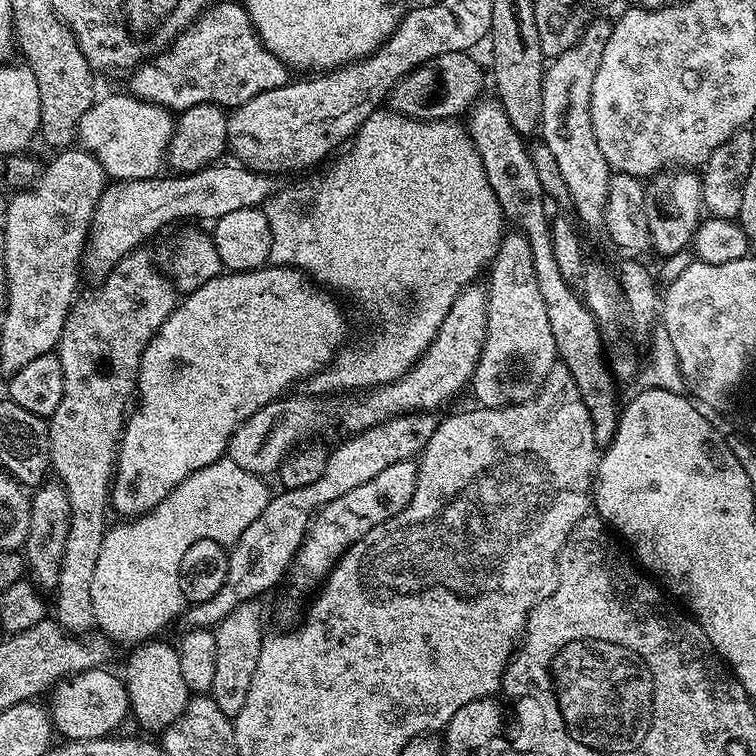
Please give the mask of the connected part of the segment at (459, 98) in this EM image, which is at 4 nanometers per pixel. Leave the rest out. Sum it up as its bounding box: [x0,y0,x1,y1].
[386,52,486,120]

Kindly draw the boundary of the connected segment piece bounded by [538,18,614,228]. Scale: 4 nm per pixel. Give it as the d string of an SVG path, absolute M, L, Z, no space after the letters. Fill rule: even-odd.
M604 18L593 19L581 33L580 40L545 67L538 129L539 139L550 146L550 154L554 154L558 170L562 170L566 190L570 190L572 208L580 215L579 223L588 228L600 228L604 223L608 191L614 175L606 158L602 158L602 150L598 150L594 122L590 118L594 78L598 75L598 66L602 66L602 50L606 50L606 42L612 33L612 24L600 19Z

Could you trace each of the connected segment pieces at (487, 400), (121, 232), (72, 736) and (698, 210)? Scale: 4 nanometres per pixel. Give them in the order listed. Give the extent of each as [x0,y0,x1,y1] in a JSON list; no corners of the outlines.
[[470,231,558,408],[82,162,277,278],[50,667,130,741],[646,170,705,256]]

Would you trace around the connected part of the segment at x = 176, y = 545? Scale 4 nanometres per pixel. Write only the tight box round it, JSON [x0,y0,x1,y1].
[90,458,270,642]

